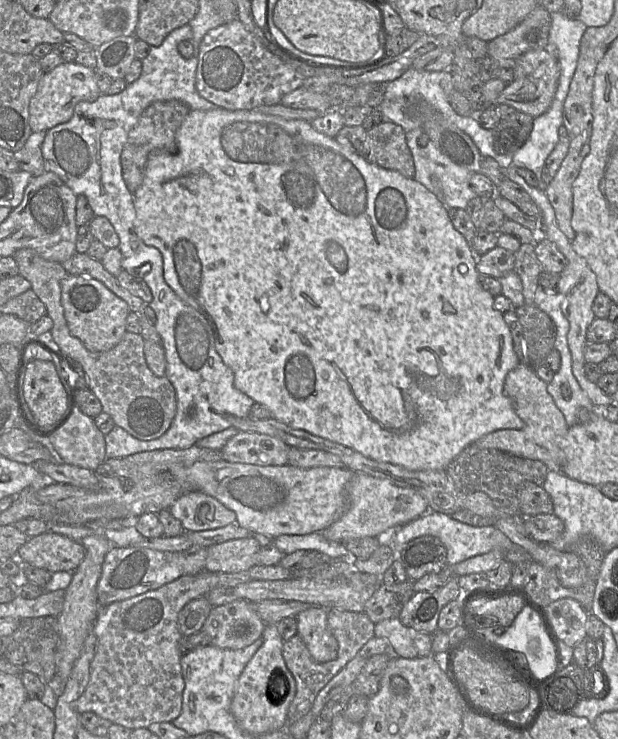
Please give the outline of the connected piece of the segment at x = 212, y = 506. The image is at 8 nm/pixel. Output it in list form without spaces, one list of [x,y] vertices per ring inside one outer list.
[[[199,491],[183,493],[168,509],[178,519],[186,532],[221,528],[236,522],[236,514],[212,496]]]

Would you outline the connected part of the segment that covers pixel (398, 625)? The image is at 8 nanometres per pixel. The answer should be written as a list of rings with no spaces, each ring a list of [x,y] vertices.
[[[397,617],[382,620],[374,625],[375,636],[388,641],[391,653],[407,659],[418,657],[411,630],[404,626]]]

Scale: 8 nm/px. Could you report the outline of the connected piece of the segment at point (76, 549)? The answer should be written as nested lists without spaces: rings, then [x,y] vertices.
[[[45,532],[20,547],[16,559],[50,573],[74,572],[85,556],[82,543],[64,535]]]

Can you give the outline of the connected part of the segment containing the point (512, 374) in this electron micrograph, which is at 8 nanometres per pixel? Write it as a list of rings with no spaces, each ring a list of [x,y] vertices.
[[[519,363],[506,375],[503,391],[511,400],[516,414],[524,422],[524,428],[496,430],[477,439],[473,444],[481,449],[497,449],[517,457],[539,460],[547,466],[549,471],[562,473],[566,462],[563,439],[569,427],[564,415],[548,393],[547,383],[541,380],[533,369]]]

